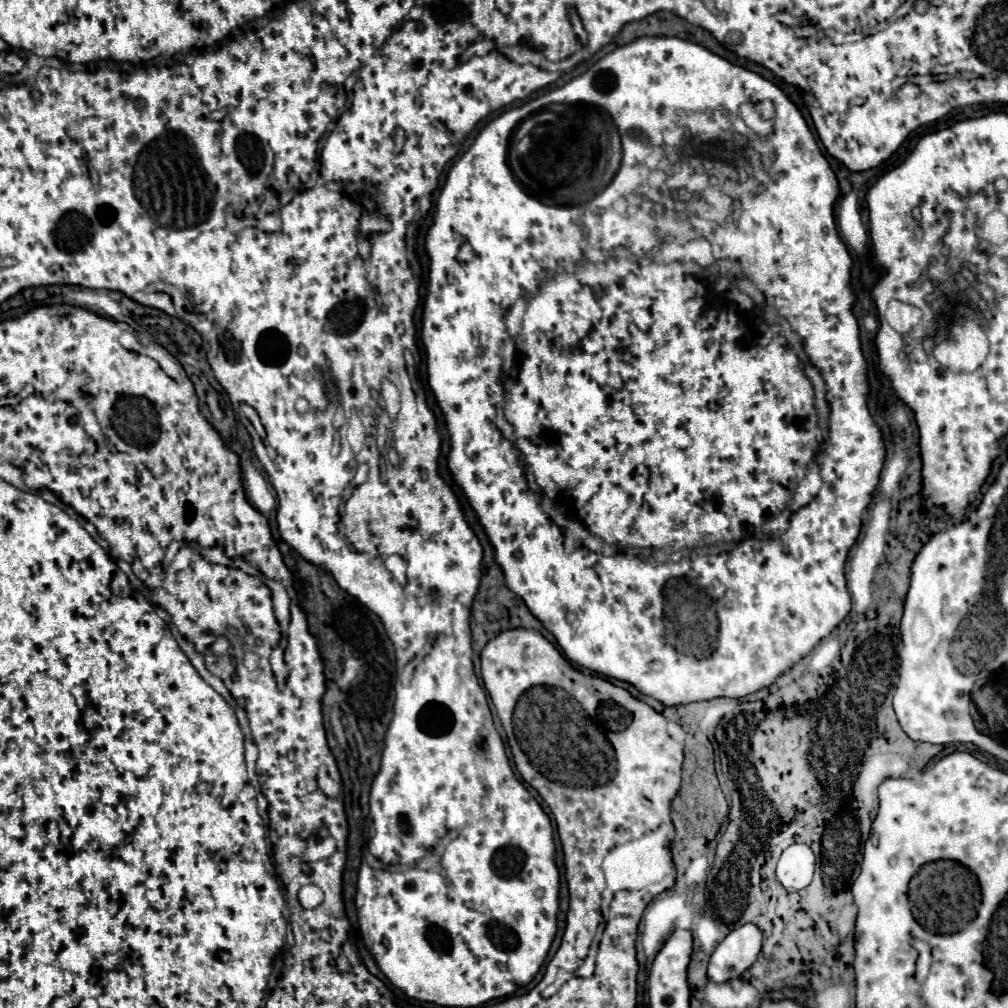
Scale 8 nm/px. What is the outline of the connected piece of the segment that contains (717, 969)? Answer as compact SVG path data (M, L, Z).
M743 925L731 931L709 959L707 977L713 983L725 983L747 971L761 951L761 931L755 925Z

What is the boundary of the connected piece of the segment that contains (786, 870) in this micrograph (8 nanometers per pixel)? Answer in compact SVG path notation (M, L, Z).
M803 843L787 847L777 863L777 879L789 891L805 889L813 879L813 871L815 871L815 855Z

